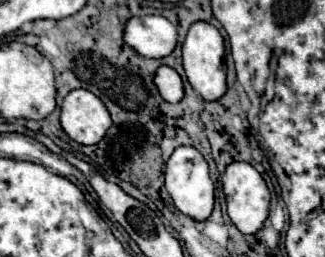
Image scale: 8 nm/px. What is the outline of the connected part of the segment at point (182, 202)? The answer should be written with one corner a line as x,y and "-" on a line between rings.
178,146
172,152
172,156
166,162
166,170
164,170
164,184
174,200
174,206
182,214
190,216
196,222
204,222
210,218
212,206
214,206
214,184
210,180
208,164
204,156
194,146

